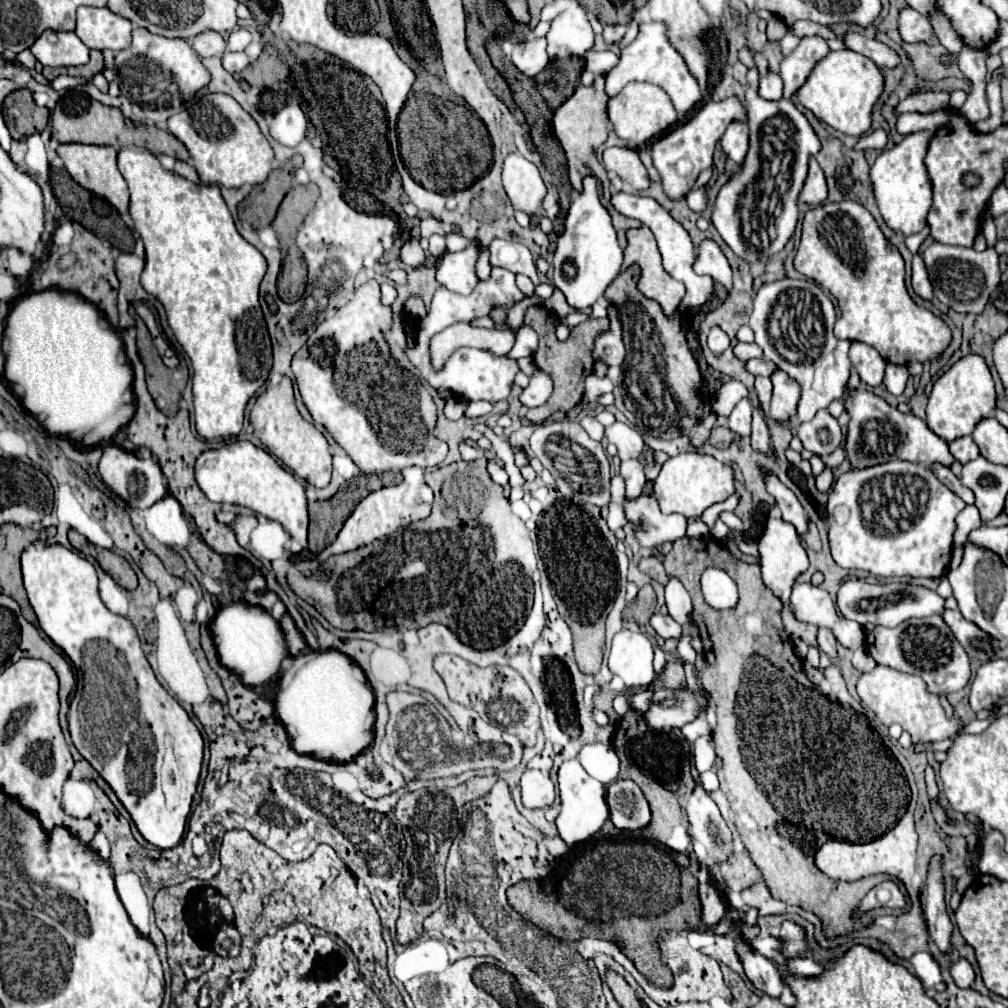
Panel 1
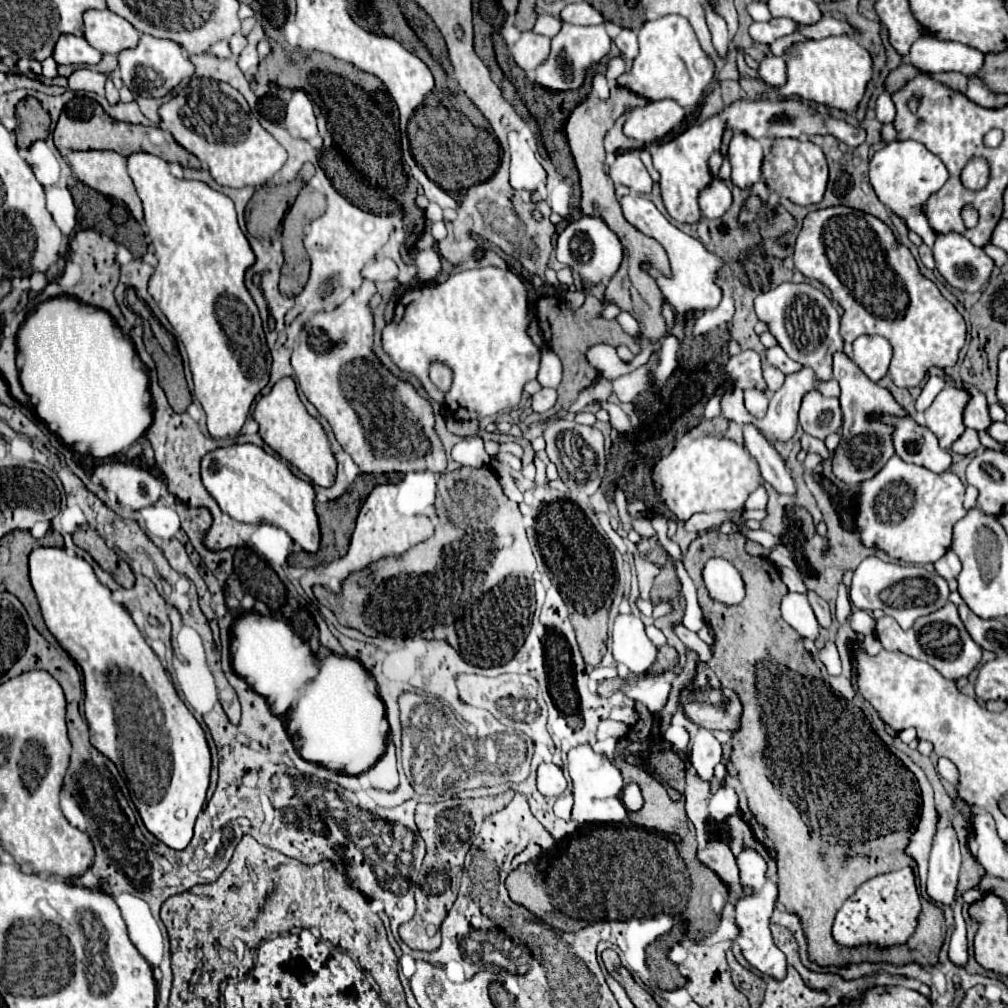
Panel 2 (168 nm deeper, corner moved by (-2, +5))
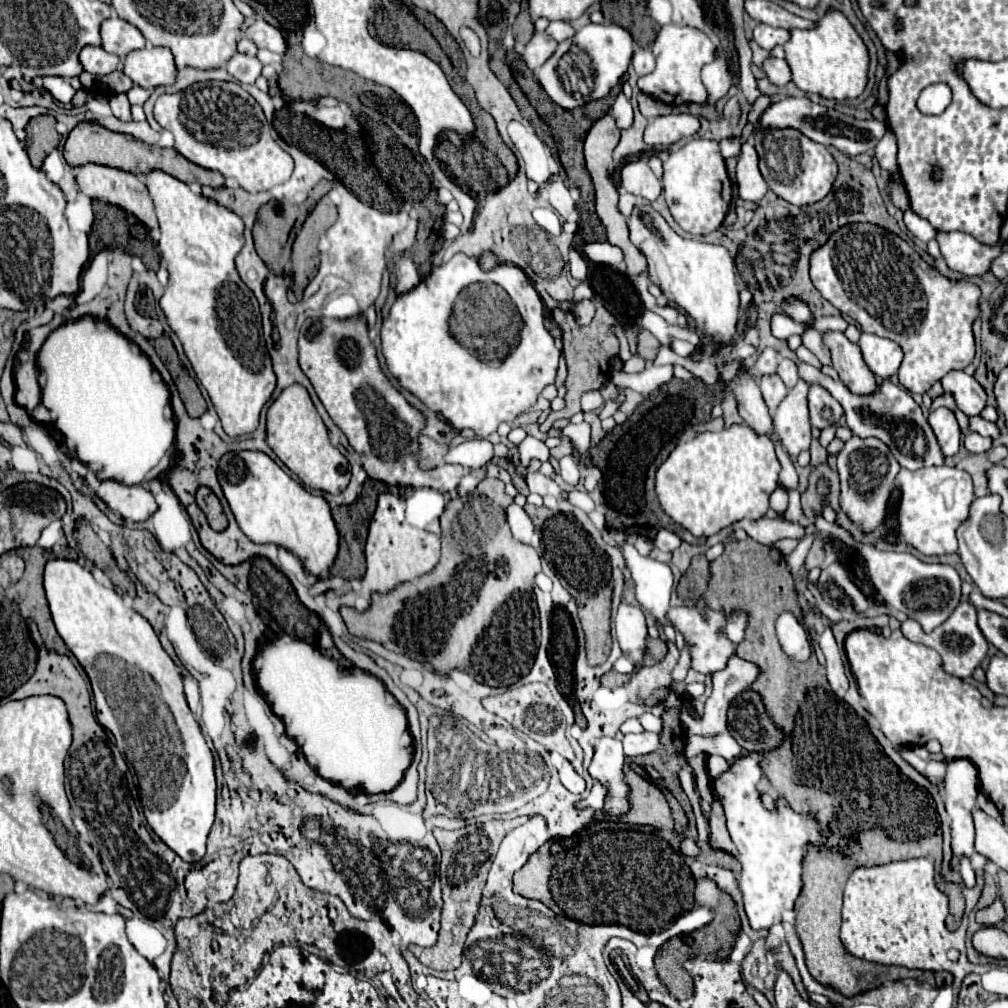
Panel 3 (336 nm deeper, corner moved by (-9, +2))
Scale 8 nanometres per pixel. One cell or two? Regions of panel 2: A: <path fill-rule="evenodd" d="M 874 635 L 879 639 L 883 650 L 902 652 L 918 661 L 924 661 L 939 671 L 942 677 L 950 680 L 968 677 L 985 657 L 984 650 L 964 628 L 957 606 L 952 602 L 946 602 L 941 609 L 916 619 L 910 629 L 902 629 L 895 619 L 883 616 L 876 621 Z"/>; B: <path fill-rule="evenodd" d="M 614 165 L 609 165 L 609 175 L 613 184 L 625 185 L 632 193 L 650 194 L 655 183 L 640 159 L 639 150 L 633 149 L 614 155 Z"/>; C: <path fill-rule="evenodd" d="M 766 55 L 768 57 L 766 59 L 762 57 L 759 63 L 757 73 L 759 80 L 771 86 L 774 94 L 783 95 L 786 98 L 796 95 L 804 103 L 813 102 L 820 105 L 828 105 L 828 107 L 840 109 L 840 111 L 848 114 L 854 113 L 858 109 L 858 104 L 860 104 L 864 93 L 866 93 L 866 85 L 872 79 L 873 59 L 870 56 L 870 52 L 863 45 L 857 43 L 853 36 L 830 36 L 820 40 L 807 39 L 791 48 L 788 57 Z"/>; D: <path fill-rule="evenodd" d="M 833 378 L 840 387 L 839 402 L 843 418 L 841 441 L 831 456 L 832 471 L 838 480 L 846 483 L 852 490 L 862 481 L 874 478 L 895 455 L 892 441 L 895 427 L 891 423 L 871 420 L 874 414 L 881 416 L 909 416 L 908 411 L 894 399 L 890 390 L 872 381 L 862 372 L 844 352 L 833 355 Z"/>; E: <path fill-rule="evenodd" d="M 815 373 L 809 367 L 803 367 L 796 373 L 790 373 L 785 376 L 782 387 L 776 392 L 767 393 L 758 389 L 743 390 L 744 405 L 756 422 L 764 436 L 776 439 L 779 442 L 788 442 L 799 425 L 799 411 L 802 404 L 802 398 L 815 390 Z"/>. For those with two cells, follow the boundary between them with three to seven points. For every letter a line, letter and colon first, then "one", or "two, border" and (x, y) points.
A: one
B: one
C: two, border (786, 57), (785, 82), (782, 86), (772, 89)
D: one
E: two, border (768, 393), (766, 412), (755, 421)

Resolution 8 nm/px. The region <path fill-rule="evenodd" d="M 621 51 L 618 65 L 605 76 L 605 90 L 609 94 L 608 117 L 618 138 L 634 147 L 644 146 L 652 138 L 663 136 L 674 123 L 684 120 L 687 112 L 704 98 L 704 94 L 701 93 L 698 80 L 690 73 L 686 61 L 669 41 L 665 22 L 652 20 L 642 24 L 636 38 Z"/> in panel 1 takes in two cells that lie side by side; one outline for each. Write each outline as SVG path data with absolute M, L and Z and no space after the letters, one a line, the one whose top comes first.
M652 20L650 23L642 24L636 38L621 51L618 65L605 76L605 90L609 97L619 95L631 82L655 84L668 94L680 121L684 120L687 112L704 98L698 80L690 73L680 52L669 41L665 22Z
M631 82L624 87L623 92L609 97L608 117L611 127L616 131L618 138L626 140L632 146L644 146L656 136L663 136L676 122L678 117L668 94L655 84L647 82Z

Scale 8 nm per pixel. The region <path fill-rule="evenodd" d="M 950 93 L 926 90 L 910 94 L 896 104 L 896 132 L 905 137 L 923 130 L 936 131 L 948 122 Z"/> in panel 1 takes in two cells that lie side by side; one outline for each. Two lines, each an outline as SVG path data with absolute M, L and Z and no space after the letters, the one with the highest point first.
M926 90L910 94L896 104L894 114L910 112L934 113L949 108L950 93L944 90Z
M941 109L934 113L910 112L897 115L896 132L905 137L923 130L936 131L948 122L949 109Z

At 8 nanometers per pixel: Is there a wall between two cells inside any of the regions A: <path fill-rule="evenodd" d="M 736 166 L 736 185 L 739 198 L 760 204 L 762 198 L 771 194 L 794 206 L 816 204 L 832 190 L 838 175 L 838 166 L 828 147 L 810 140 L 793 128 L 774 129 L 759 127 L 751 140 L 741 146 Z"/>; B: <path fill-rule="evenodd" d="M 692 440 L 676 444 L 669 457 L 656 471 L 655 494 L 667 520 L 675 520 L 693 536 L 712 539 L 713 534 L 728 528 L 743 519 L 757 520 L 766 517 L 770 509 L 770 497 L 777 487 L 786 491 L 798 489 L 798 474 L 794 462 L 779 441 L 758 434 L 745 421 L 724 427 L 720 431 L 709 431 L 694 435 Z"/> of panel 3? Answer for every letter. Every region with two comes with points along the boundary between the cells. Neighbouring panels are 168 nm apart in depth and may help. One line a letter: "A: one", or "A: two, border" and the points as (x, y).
A: two, border (751, 140), (750, 142), (757, 155), (757, 167), (768, 189)
B: two, border (774, 441), (775, 454), (780, 465), (777, 474), (778, 486)

